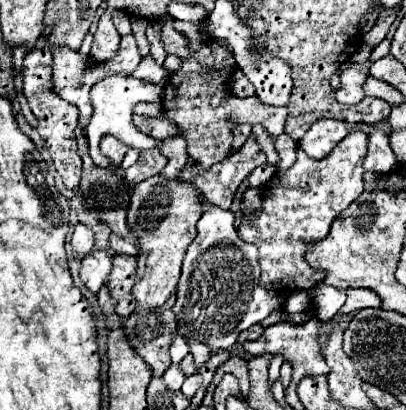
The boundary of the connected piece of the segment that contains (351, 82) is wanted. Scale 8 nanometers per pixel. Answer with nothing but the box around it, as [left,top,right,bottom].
[336,67,368,103]

